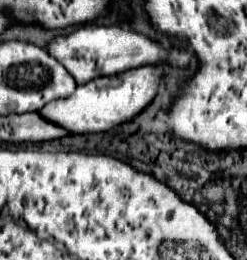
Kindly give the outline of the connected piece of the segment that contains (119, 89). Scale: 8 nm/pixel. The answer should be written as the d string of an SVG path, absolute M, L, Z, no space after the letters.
M153 65L129 69L119 75L109 75L109 77L97 77L81 87L69 97L55 99L47 103L39 115L51 121L53 125L59 125L67 129L67 133L97 133L97 131L109 131L111 127L133 119L139 111L143 111L151 99L155 97L159 89L159 77L161 71L155 69Z

